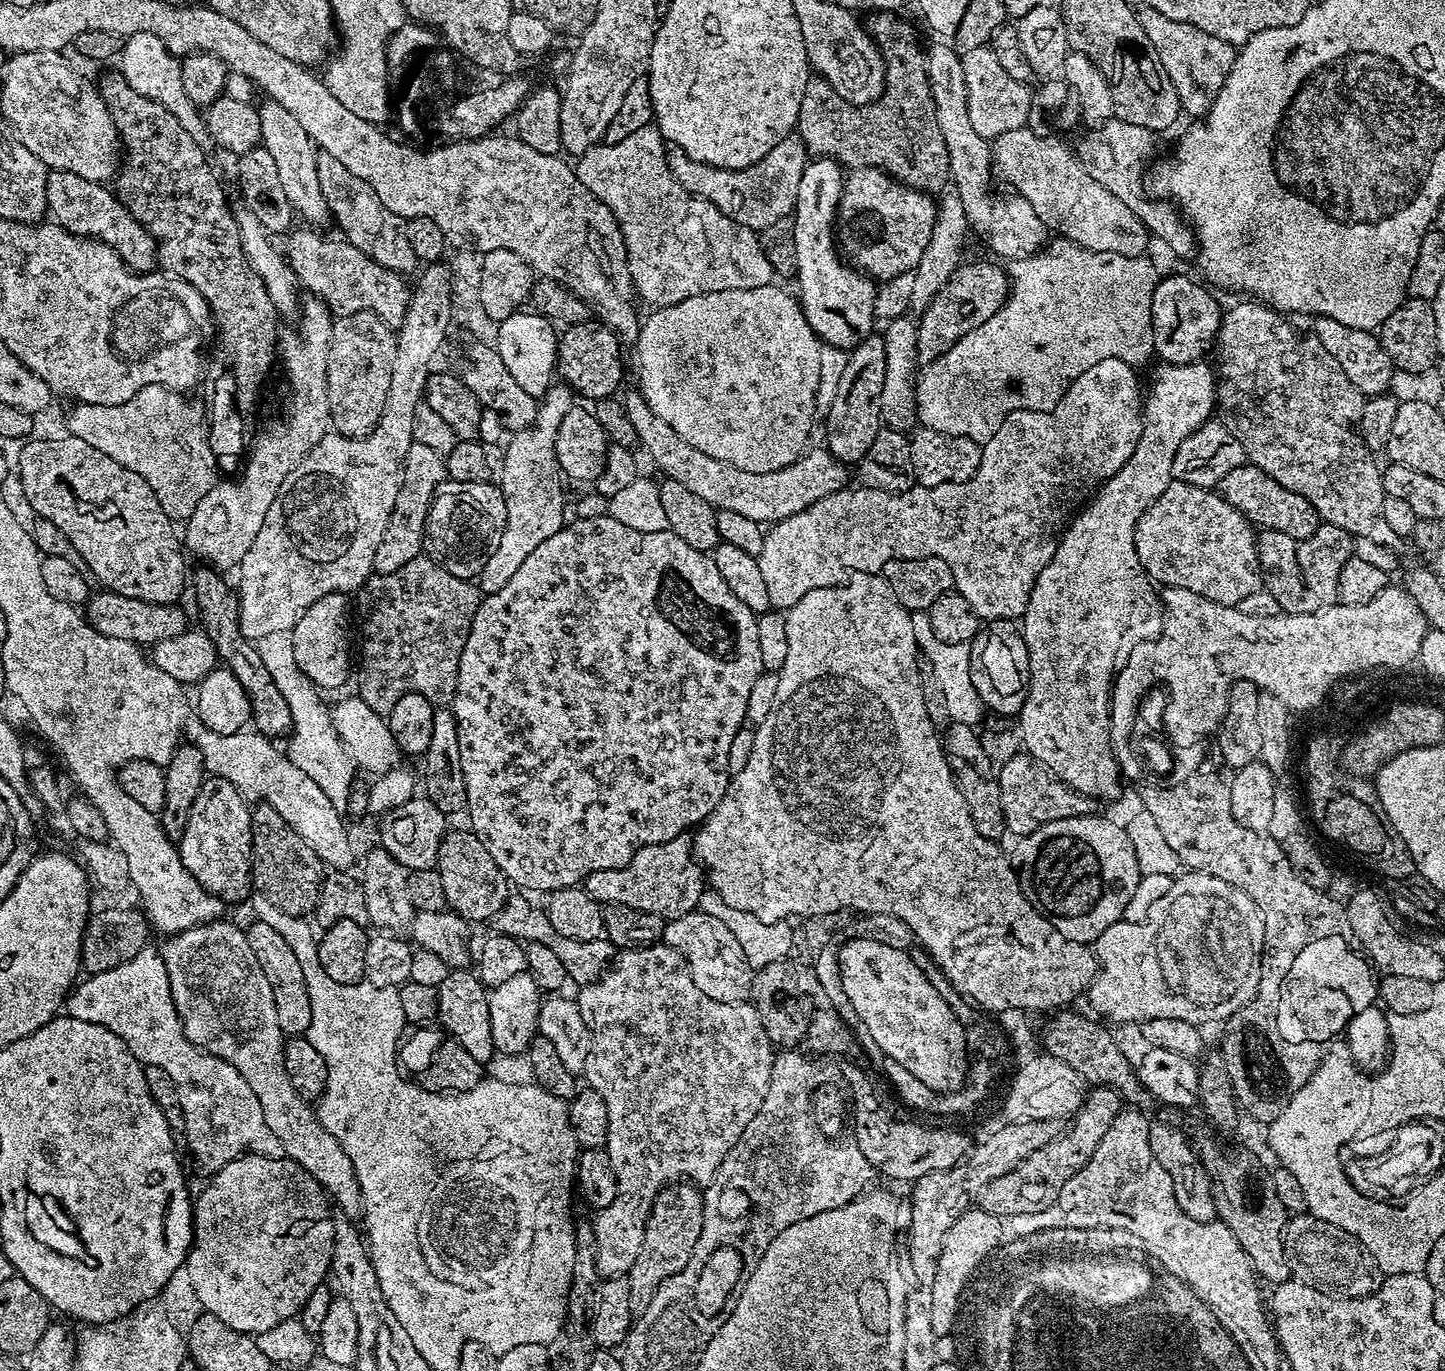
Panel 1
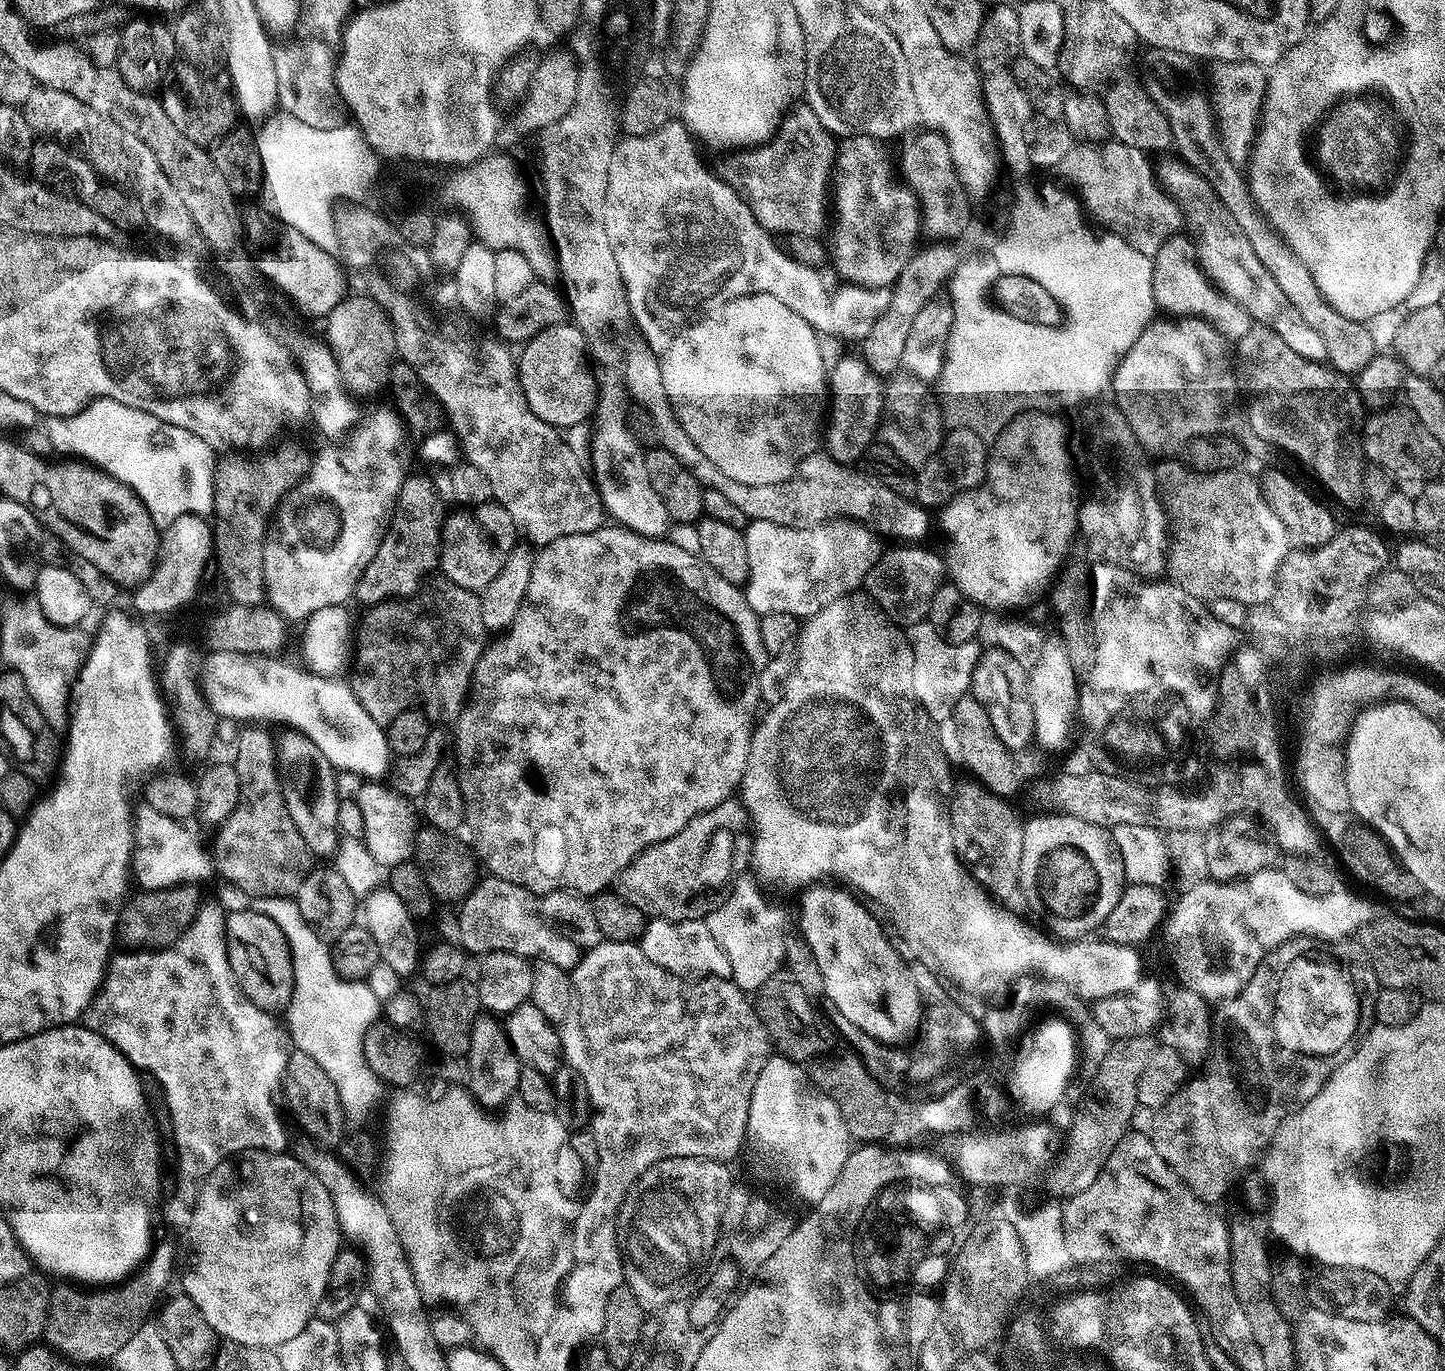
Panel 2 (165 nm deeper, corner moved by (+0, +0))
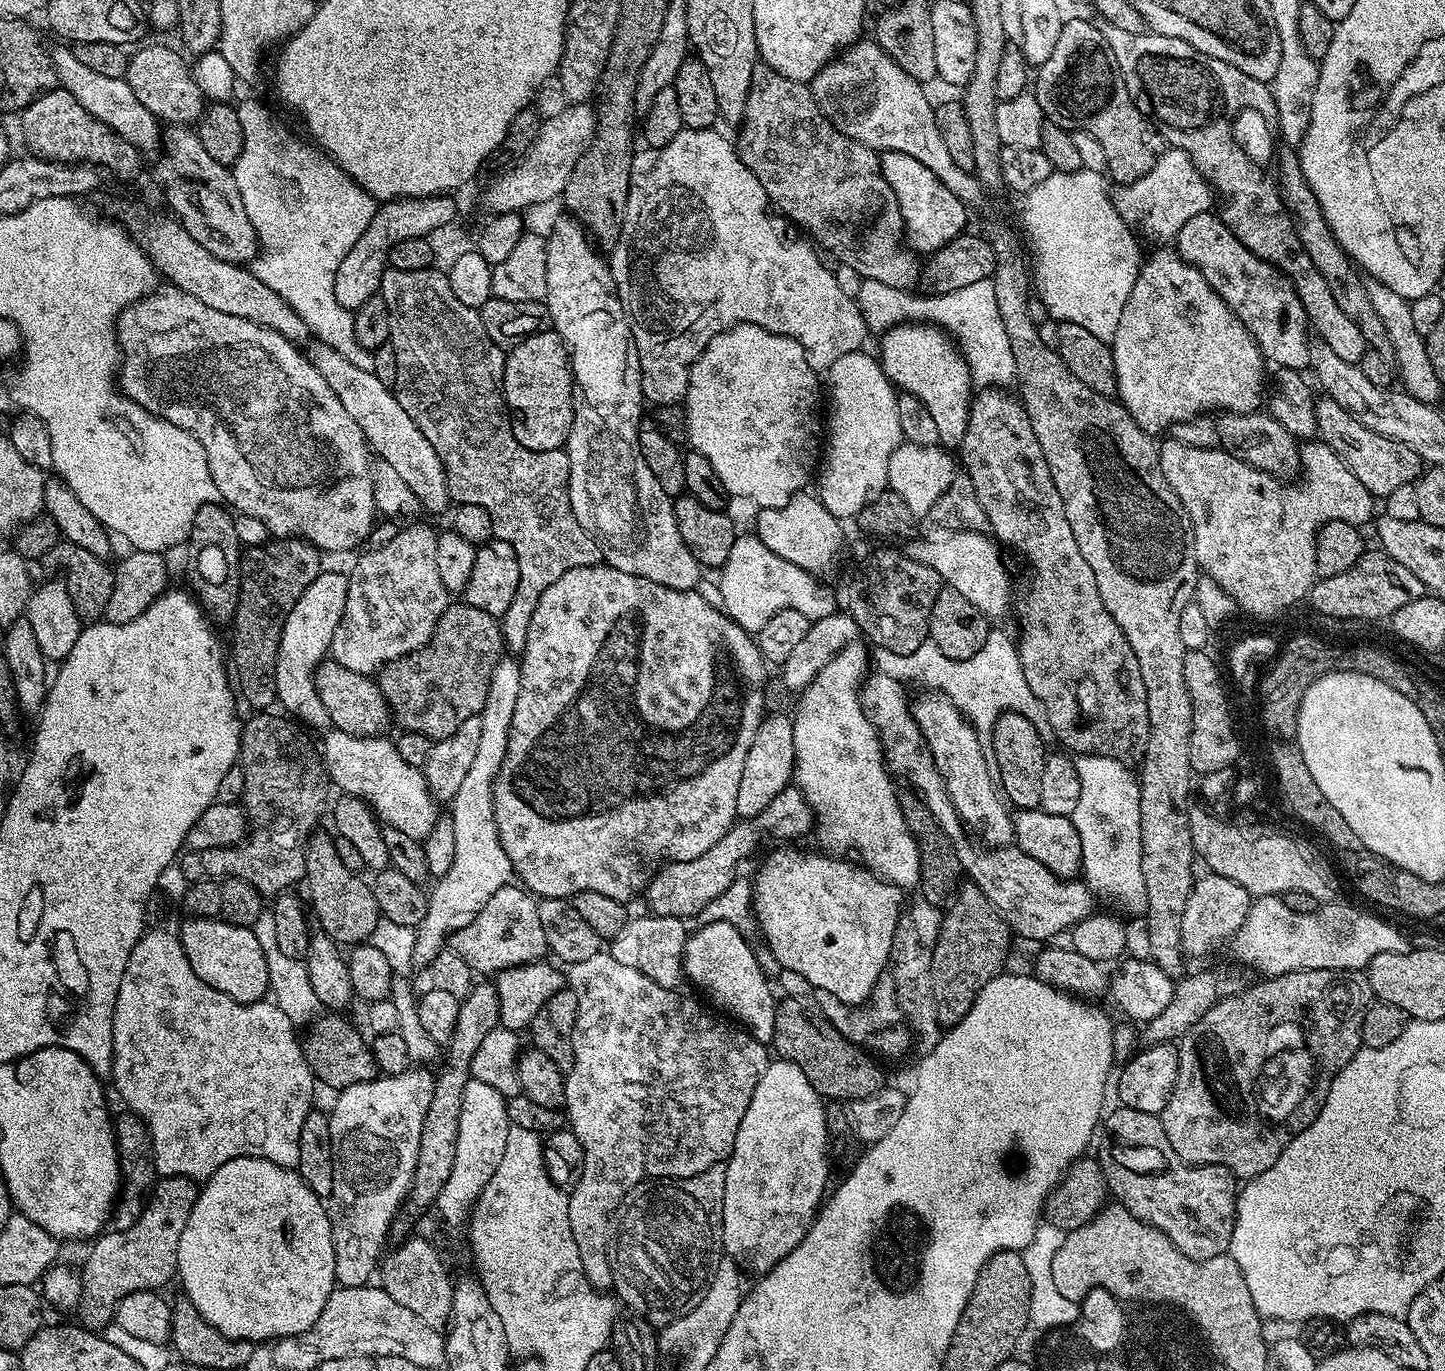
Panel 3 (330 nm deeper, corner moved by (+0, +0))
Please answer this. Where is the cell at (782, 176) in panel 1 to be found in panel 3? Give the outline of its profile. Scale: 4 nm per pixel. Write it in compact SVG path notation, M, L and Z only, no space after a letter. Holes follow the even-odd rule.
M756 63L750 78L750 94L746 98L744 118L738 131L738 151L742 162L754 174L754 178L762 182L769 205L779 215L797 229L805 233L808 231L807 235L819 247L830 249L841 264L858 270L861 278L894 288L915 289L920 272L922 276L922 260L904 245L904 219L898 198L880 169L881 157L876 149L868 148L837 130L824 117L818 102L814 102L814 94L805 81L791 80L775 72L768 64Z

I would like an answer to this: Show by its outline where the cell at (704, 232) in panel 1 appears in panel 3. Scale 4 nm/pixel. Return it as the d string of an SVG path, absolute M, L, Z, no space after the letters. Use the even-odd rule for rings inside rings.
M683 127L678 134L674 134L674 138L670 138L670 142L666 142L666 146L645 147L644 152L637 151L632 157L626 214L618 242L610 252L610 267L616 283L616 293L622 302L624 313L628 315L628 325L640 355L644 399L652 406L680 404L688 395L688 379L692 363L703 354L714 337L728 328L733 328L735 324L762 326L779 336L794 338L803 346L804 356L817 374L827 373L828 368L834 366L838 358L842 358L842 354L861 351L865 347L864 335L868 336L870 332L857 301L845 294L842 286L838 286L835 272L822 267L822 262L818 262L816 257L816 248L807 239L800 240L801 233L789 221L770 211L768 195L766 190L762 190L762 182L758 182L758 178L754 178L751 170L744 165L737 145L733 141L731 144L722 133L716 131L709 128Z

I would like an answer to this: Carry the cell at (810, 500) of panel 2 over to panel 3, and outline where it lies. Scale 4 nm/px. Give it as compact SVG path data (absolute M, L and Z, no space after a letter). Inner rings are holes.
M948 530L940 535L944 536L936 536L933 540L913 539L913 544L906 548L906 554L938 570L941 581L947 587L958 590L958 594L962 594L962 598L966 598L966 602L973 604L984 616L995 618L1002 615L1007 608L1009 611L1013 592L1012 584L1008 581L1008 572L1004 569L1004 560L1000 557L1001 545L984 532Z

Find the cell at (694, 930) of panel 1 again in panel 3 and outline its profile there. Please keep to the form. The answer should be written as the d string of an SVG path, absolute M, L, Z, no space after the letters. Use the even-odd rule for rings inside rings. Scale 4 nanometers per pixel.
M645 914L629 919L628 925L611 941L610 951L622 966L634 966L646 978L658 982L658 986L669 990L679 989L684 974L684 943L688 940L689 929L684 929L685 921L679 916L654 916Z

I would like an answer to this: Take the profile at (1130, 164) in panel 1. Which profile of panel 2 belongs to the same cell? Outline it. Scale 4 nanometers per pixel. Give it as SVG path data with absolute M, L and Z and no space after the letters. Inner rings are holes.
M1179 158L1162 161L1154 168L1154 176L1180 211L1180 219L1186 232L1188 228L1187 235L1200 271L1216 285L1216 289L1230 297L1241 313L1244 311L1246 315L1253 316L1257 325L1274 330L1274 334L1278 334L1278 338L1282 338L1296 354L1302 354L1307 360L1327 361L1322 338L1318 338L1318 334L1302 319L1302 314L1290 306L1290 301L1286 294L1282 294L1278 282L1274 282L1270 270L1258 262L1258 254L1254 254L1250 238L1242 234L1238 222L1234 222L1234 218L1225 210L1208 181Z

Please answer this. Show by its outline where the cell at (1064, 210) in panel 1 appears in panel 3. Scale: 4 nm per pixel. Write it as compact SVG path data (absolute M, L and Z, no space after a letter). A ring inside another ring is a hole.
M1171 146L1165 147L1158 162L1154 162L1145 176L1133 184L1119 185L1111 193L1111 198L1118 214L1137 237L1168 242L1175 241L1178 230L1182 230L1182 226L1186 226L1194 214L1209 211L1214 204L1212 185L1204 179L1204 175L1181 148Z

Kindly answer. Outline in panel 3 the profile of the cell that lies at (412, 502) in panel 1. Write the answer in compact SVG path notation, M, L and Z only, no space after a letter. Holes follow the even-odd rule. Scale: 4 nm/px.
M412 524L397 536L390 537L385 544L370 549L353 566L348 576L345 612L334 630L330 649L331 659L336 660L338 666L346 666L346 670L354 670L354 674L372 676L384 665L418 650L431 638L438 618L442 618L450 603L450 593L438 574L436 540L435 531L431 532L424 524Z

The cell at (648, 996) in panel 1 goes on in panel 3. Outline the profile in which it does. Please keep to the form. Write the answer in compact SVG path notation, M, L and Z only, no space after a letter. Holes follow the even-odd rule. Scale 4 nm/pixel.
M601 950L594 958L586 958L586 962L574 962L567 965L566 984L578 994L578 1014L574 1022L574 1066L564 1077L563 1111L566 1113L566 1124L582 1142L584 1165L580 1171L578 1182L571 1185L567 1193L568 1213L570 1214L570 1230L574 1234L574 1246L578 1246L578 1258L582 1258L582 1270L590 1282L598 1290L612 1288L612 1263L608 1250L612 1238L612 1222L616 1215L617 1206L623 1202L624 1195L634 1186L649 1178L671 1178L681 1180L702 1174L716 1164L724 1164L734 1150L734 1138L738 1138L738 1130L742 1126L742 1118L746 1118L746 1106L756 1099L764 1075L768 1072L769 1049L758 1042L752 1033L727 1019L715 1020L712 1016L704 1016L701 1020L692 1020L700 1012L700 1004L696 1000L683 1000L676 996L675 991L658 986L646 974L634 970L634 966L622 966L611 951Z

